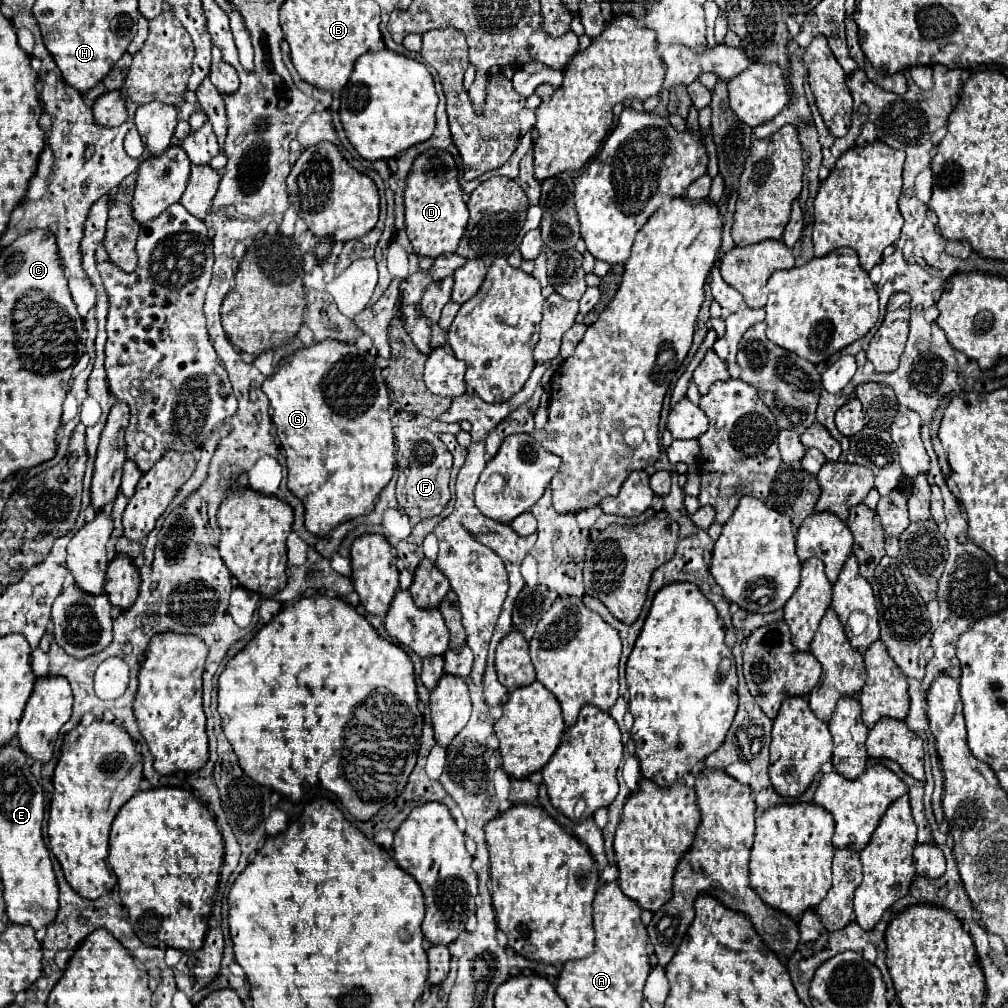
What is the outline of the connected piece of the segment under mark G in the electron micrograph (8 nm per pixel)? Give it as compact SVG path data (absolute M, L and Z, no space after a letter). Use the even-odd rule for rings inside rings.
M323 340L323 342L313 344L309 348L301 348L295 356L291 356L281 366L281 370L271 374L263 382L263 392L267 394L267 398L269 398L269 402L273 406L273 424L277 426L277 436L279 436L281 448L285 450L285 456L287 456L287 470L289 470L287 488L305 506L305 528L313 536L329 536L331 530L335 530L339 524L355 520L359 516L367 516L373 510L373 506L377 502L377 496L389 484L389 480L393 478L393 472L395 472L395 436L393 436L393 422L391 422L389 412L387 412L389 410L389 394L387 394L387 386L385 386L385 382L381 378L381 368L375 366L375 356L369 354L369 352L357 350L353 344L335 342L335 340Z

